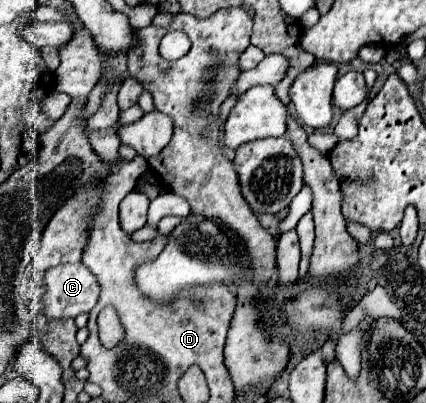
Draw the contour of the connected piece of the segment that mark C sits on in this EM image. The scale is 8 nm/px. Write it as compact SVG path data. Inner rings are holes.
M60 264L46 272L46 294L42 298L42 312L50 318L76 318L78 314L90 312L100 298L100 284L96 276L82 264Z

